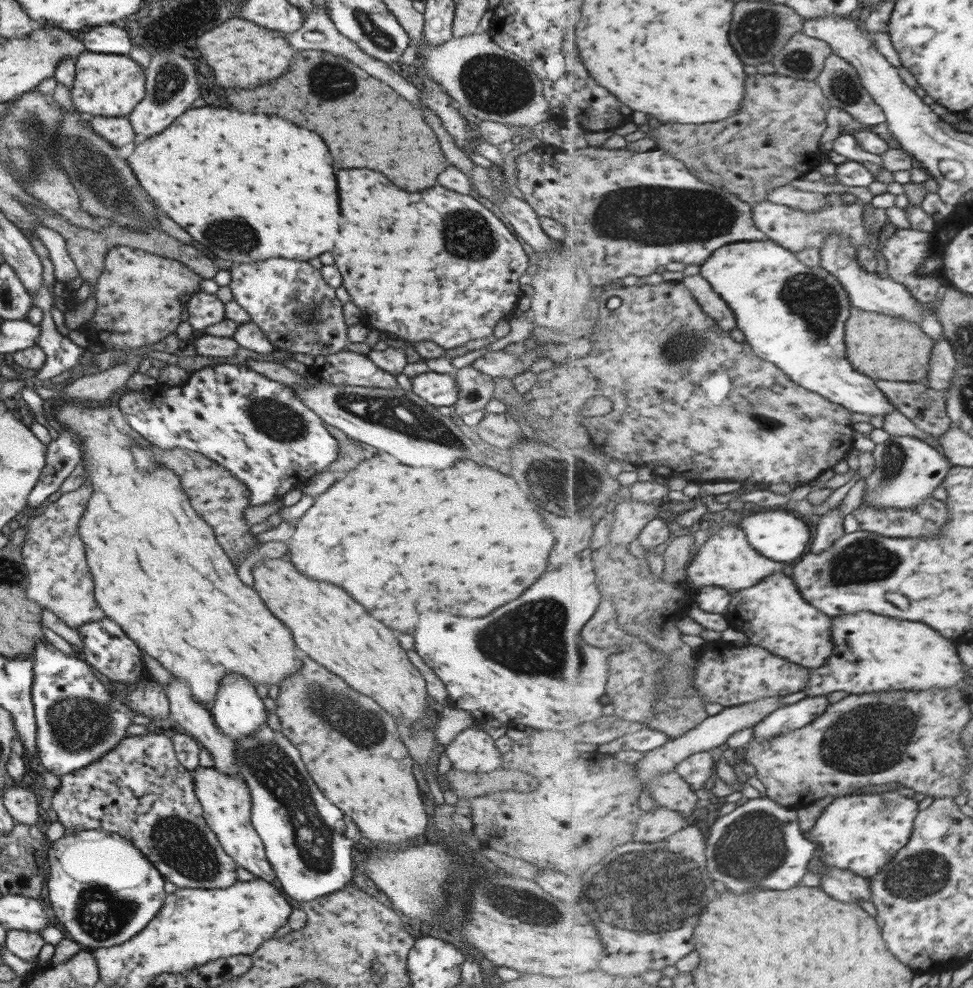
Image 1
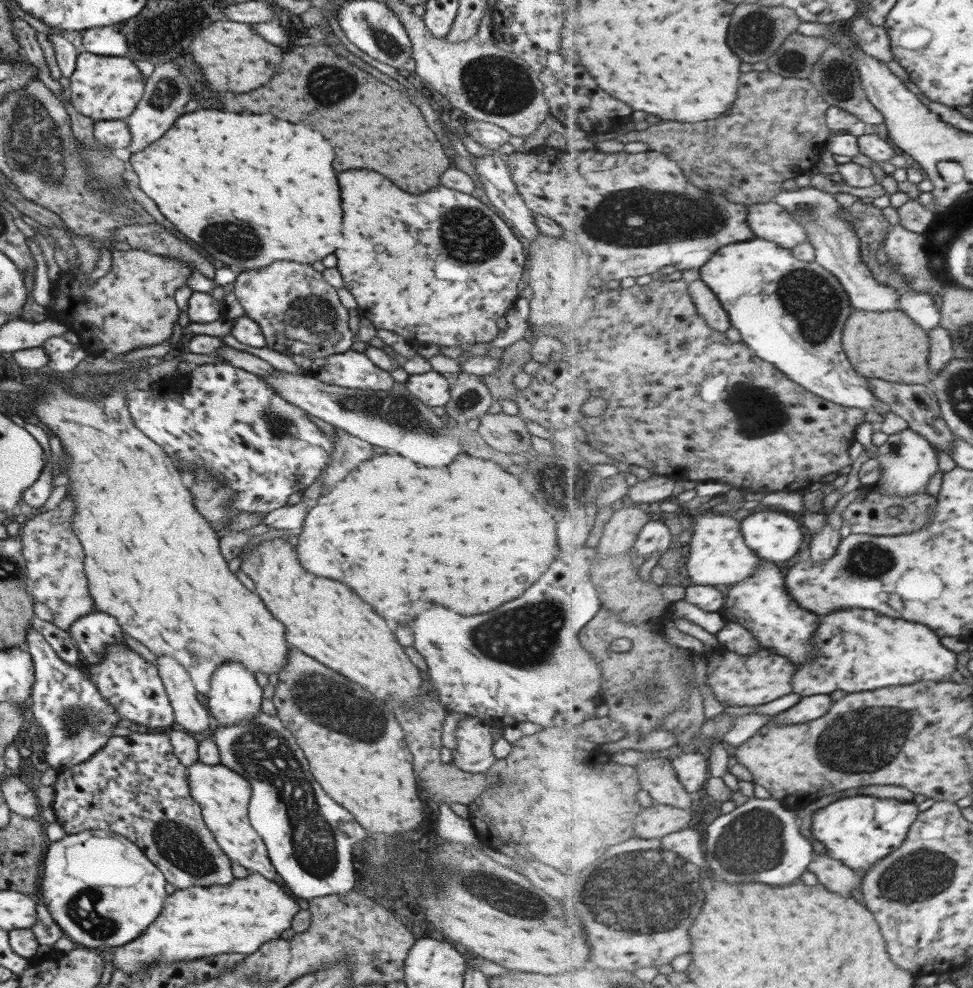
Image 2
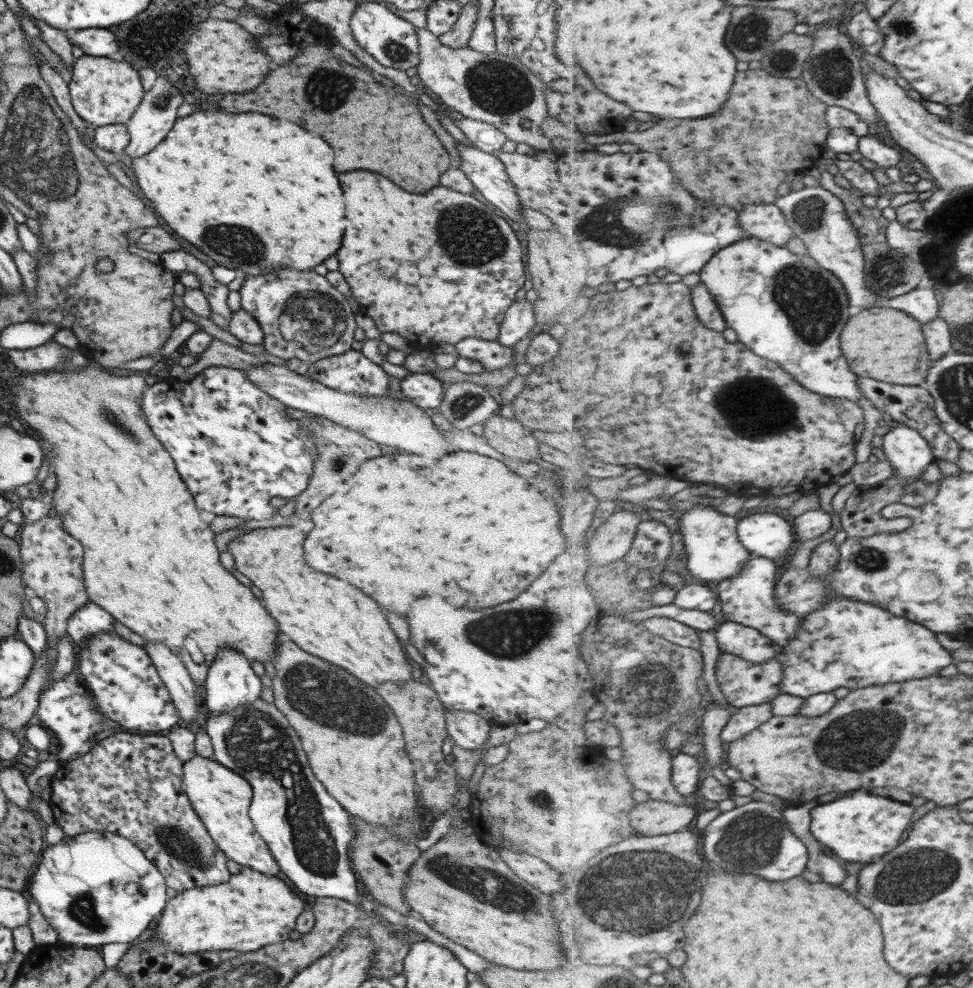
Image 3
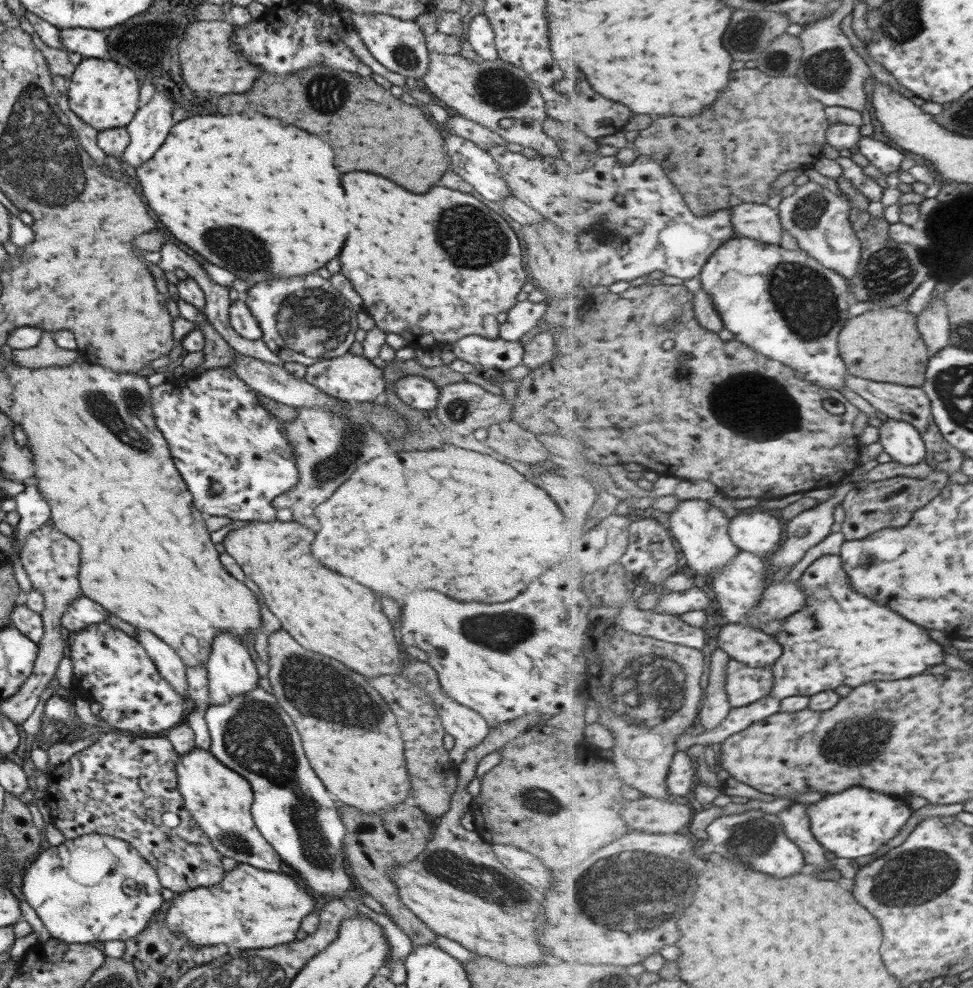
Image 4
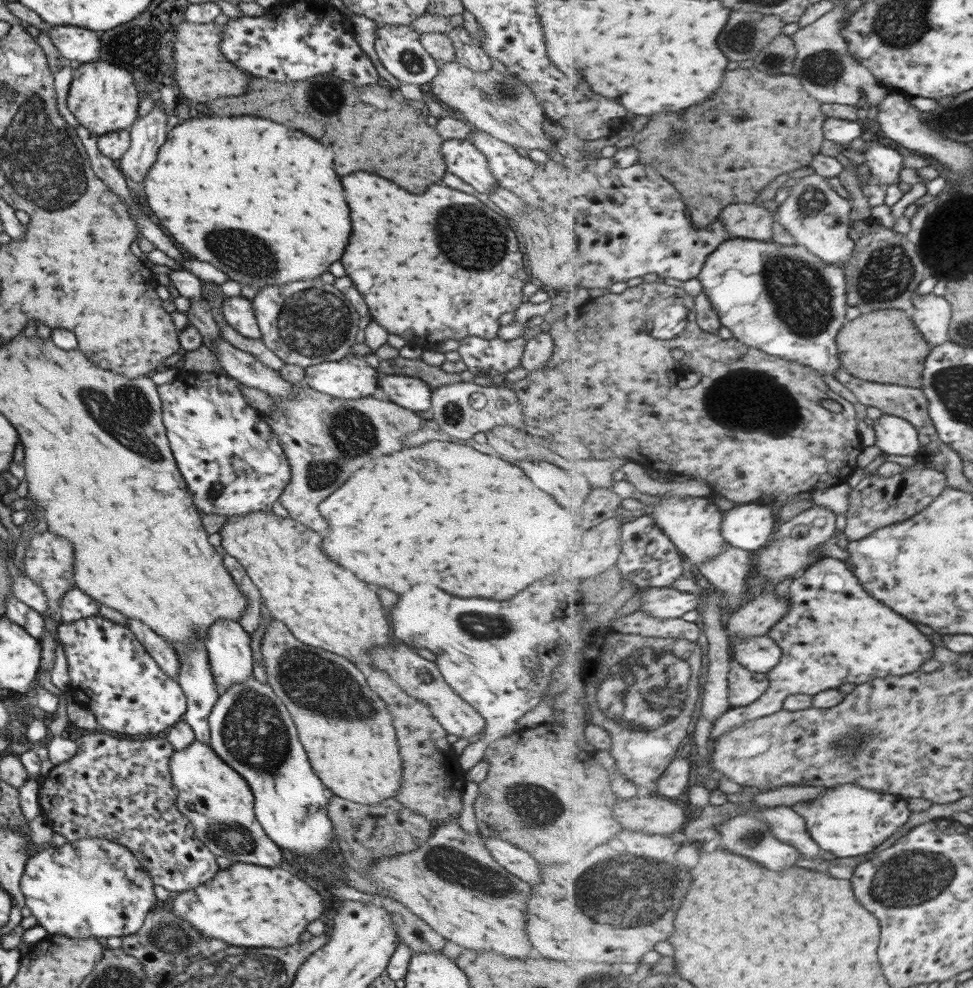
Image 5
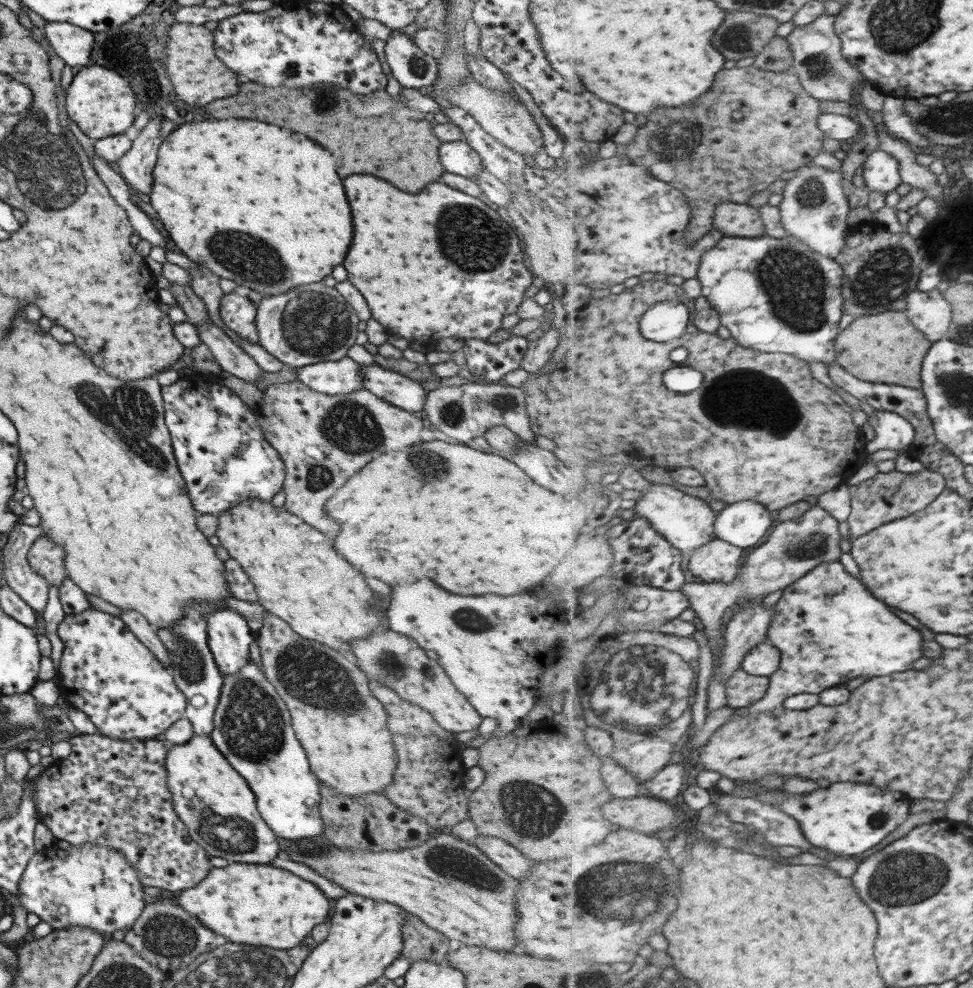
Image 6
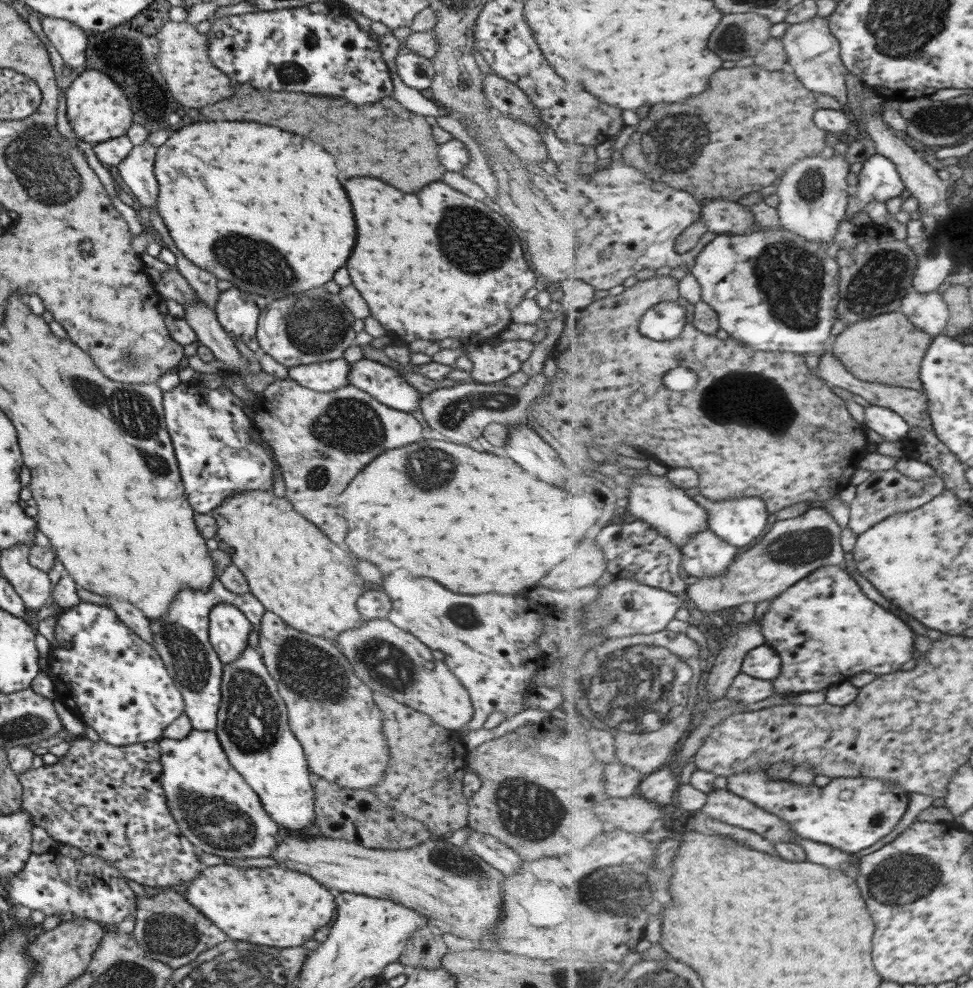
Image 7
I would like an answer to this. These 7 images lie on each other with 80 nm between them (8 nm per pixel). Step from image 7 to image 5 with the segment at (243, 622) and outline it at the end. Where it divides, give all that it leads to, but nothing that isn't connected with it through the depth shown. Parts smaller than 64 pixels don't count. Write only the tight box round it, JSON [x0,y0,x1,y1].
[204,619,251,696]

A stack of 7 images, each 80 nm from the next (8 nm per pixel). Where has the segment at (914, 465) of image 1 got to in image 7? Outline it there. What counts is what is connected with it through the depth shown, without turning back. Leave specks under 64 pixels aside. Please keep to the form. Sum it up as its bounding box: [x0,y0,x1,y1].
[863,404,910,444]

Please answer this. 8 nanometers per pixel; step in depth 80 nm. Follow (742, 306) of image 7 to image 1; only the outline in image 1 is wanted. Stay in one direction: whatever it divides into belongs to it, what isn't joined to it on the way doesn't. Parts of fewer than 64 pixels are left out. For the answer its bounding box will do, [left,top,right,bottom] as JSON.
[700,239,895,417]

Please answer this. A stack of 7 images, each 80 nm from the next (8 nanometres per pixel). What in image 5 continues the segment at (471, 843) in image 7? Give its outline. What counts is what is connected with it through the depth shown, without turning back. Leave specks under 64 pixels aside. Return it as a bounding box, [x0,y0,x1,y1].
[481,837,541,884]

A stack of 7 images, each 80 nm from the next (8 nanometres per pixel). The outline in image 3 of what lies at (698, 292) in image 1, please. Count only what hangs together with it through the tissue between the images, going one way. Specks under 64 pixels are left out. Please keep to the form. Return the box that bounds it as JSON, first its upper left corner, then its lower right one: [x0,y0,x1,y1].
[692,284,729,333]

